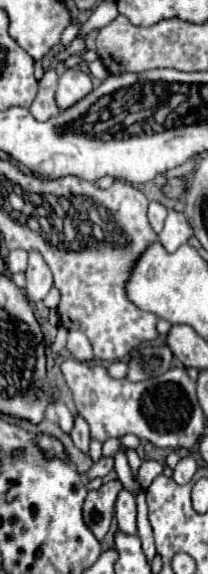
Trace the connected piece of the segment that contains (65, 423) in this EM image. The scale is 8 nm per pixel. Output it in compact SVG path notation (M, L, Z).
M56 399L54 407L56 407L56 415L58 415L58 423L60 423L62 431L70 435L70 431L72 431L72 427L74 427L74 417L72 417L72 413L66 409L66 405L64 405L60 399Z

